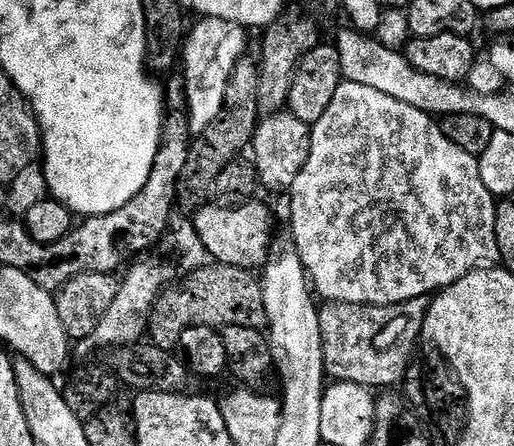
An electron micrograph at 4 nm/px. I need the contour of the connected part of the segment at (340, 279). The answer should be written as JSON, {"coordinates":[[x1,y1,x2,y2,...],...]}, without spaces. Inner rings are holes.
{"coordinates":[[345,79,341,80,340,86,334,91,330,99,330,107,326,107,324,114,311,126,308,158,302,171,298,171,298,179,294,179,290,196,292,196,290,234,294,243,297,244,297,253,301,257,301,263,312,265,312,272,307,276,310,277,316,273,311,284,320,281,320,287,316,293,324,289,320,297,322,298,326,293,332,293,332,303,336,303,339,297,348,297,344,304,362,306,375,306,378,301,391,301,392,303,392,297,407,297,412,303,418,297,426,296,427,298,460,280,473,268,476,262,472,261,479,259,480,252,487,245,489,248,497,202,497,198,493,197,486,183,482,183,477,158,467,153,462,147,450,143,450,139,446,139,446,135,434,120,433,114,419,110,418,107,402,102,392,95,386,95,383,91,375,90,374,87,363,86,360,82,350,82]]}

